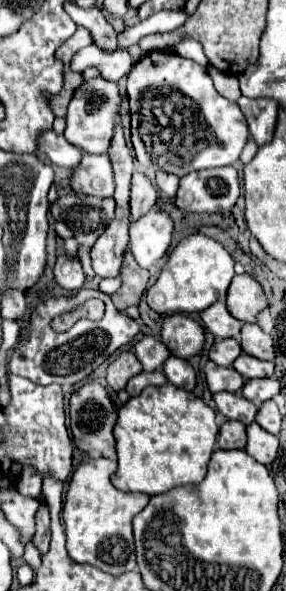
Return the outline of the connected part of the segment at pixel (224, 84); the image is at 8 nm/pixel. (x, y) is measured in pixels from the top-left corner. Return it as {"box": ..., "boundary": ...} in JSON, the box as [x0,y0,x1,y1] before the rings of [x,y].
{"box":[208,67,242,101],"boundary":[[[208,67],[208,73],[210,73],[210,77],[214,81],[214,87],[216,87],[218,93],[222,93],[230,101],[238,101],[240,99],[242,93],[240,93],[240,87],[238,87],[238,77],[224,75],[216,67]]]}

